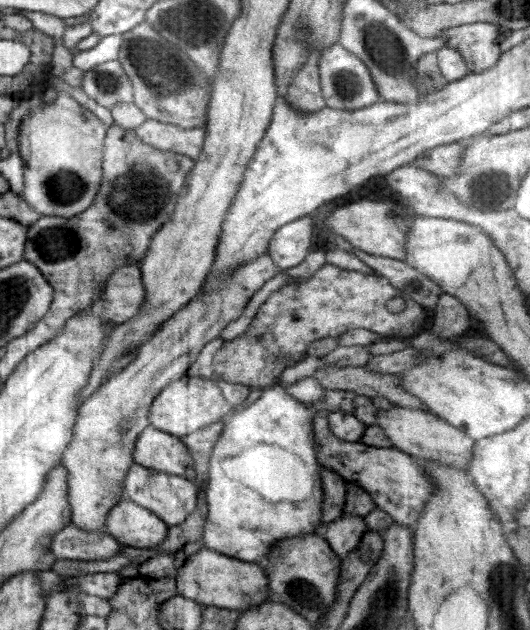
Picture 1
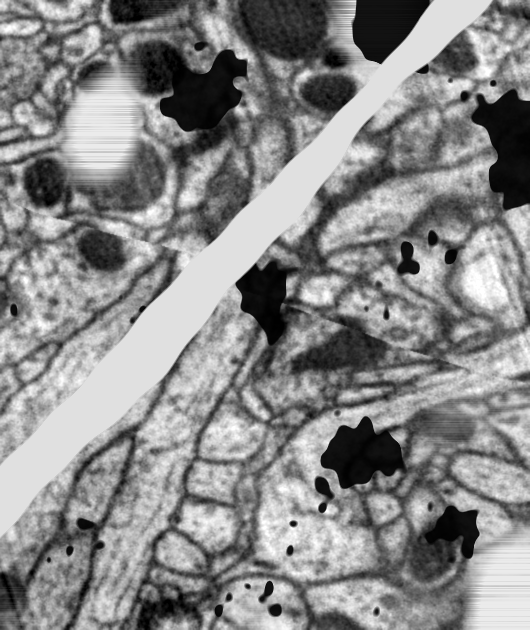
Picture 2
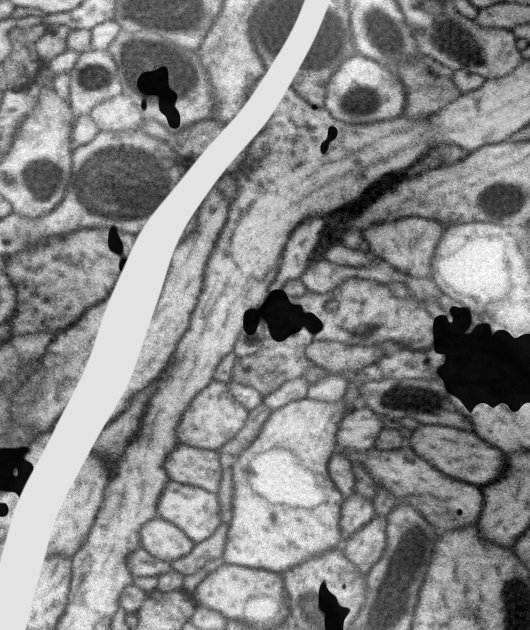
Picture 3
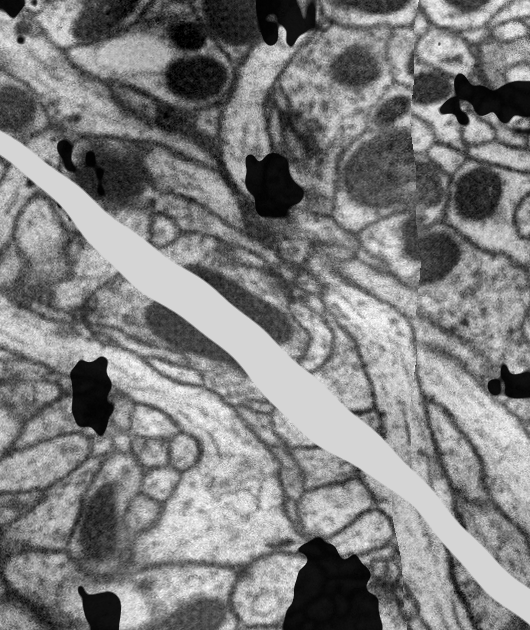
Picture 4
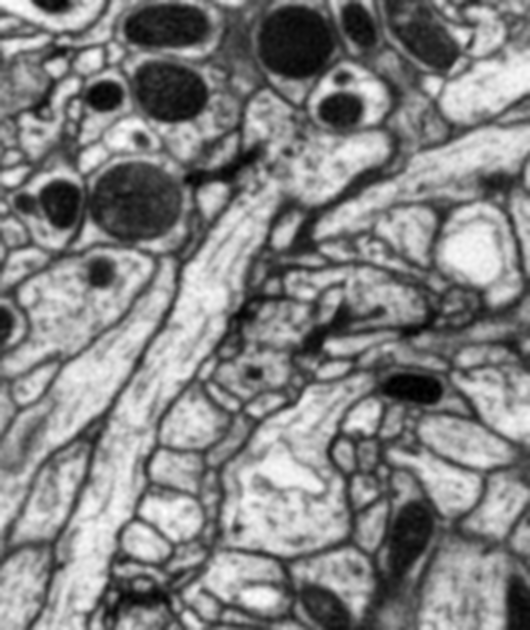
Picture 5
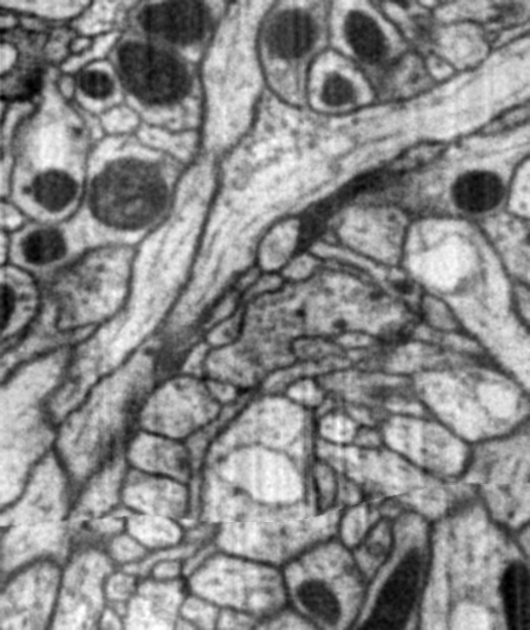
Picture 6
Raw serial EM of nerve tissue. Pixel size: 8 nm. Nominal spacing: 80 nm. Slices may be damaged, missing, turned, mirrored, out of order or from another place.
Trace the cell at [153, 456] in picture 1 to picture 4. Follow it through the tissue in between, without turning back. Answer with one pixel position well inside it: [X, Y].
[321, 467]

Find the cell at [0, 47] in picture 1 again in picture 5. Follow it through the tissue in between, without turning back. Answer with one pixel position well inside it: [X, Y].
[26, 44]

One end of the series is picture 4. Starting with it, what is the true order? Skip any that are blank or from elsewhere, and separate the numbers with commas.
4, 2, 5, 3, 6, 1

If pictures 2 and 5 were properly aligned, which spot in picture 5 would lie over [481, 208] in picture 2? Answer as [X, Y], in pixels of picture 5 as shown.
[476, 182]

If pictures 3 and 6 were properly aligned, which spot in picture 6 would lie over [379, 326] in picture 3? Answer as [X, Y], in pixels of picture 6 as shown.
[357, 321]

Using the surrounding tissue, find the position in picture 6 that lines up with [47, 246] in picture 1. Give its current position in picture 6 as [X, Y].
[36, 247]

